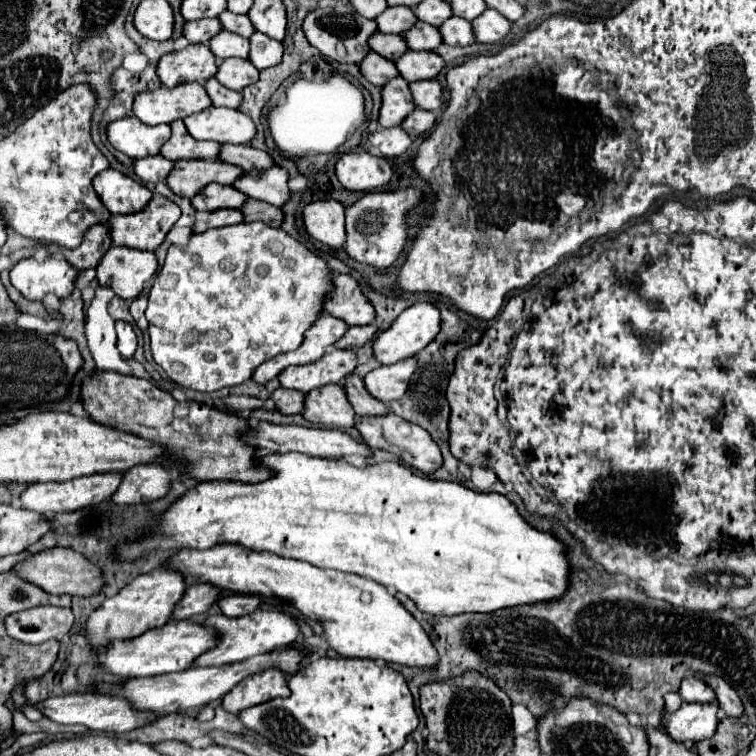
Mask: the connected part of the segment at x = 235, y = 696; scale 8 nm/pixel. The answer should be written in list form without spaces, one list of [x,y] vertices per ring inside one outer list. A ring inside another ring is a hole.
[[[269,668],[241,680],[241,684],[237,684],[237,688],[223,698],[223,708],[231,714],[237,714],[243,708],[267,702],[275,696],[289,696],[287,674],[279,668]]]

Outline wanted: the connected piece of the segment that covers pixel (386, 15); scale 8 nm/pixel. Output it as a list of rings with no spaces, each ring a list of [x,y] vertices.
[[[393,6],[377,16],[375,22],[379,26],[379,32],[403,34],[417,22],[417,16],[413,16],[413,10],[409,6]]]

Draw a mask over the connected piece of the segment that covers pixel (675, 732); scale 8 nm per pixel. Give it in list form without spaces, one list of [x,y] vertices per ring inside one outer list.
[[[683,702],[679,710],[665,712],[661,718],[665,732],[677,742],[699,742],[715,734],[719,716],[713,704]]]

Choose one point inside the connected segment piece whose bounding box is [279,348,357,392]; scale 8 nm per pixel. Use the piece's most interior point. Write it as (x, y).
(336, 364)

